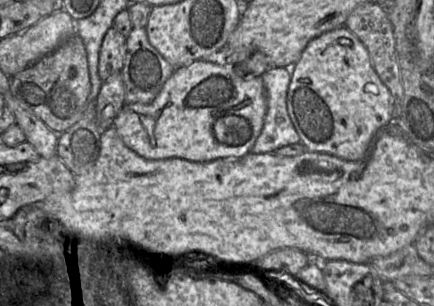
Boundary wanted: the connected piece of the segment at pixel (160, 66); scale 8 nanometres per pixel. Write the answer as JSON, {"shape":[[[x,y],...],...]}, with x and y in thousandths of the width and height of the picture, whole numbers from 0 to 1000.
{"shape":[[[306,92],[290,121],[279,245],[288,284],[288,340],[348,337],[403,225],[343,137],[334,92]]]}

